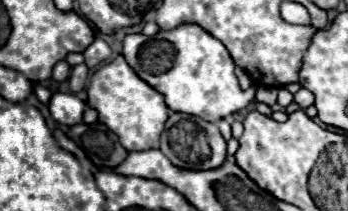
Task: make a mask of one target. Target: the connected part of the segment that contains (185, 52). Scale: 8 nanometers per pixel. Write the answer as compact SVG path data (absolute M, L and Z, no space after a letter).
M181 25L173 31L159 31L155 37L127 35L123 41L123 57L131 69L153 89L157 89L171 111L201 117L205 121L219 121L231 113L245 109L253 95L239 87L235 77L235 63L215 37L209 37L199 25Z

